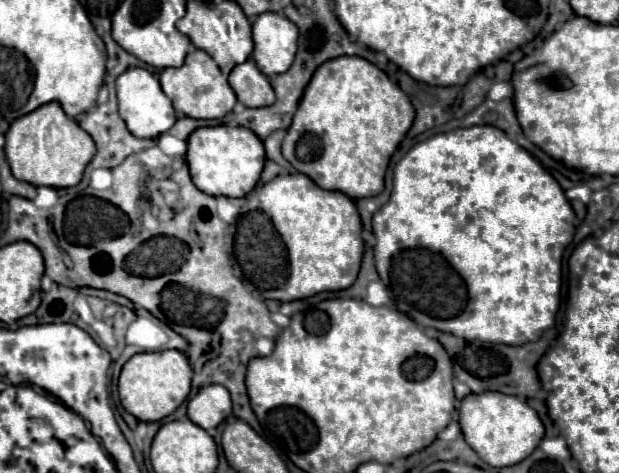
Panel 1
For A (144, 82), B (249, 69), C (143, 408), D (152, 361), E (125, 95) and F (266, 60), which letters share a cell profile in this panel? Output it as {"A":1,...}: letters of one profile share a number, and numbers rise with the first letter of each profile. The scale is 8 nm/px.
{"A":1,"B":2,"C":3,"D":3,"E":1,"F":4}

